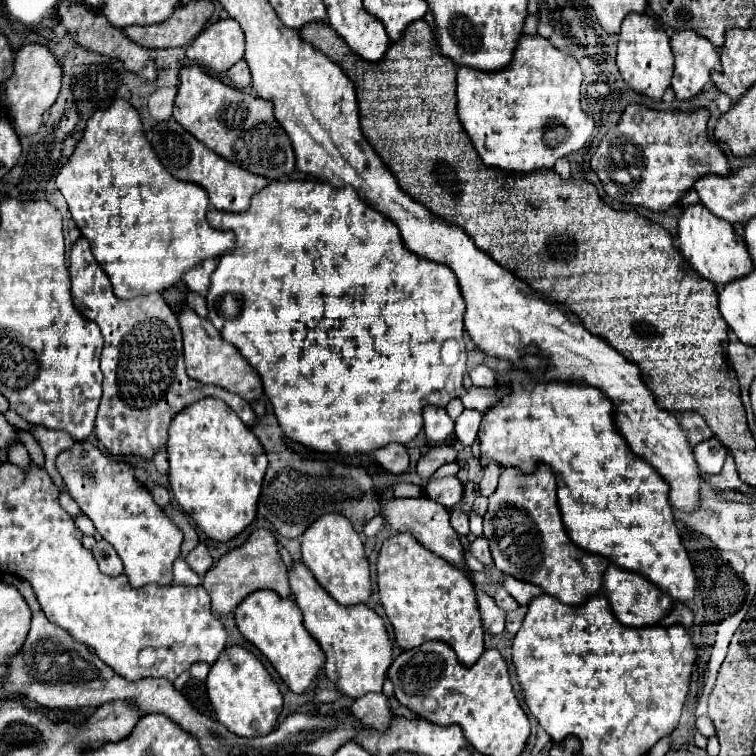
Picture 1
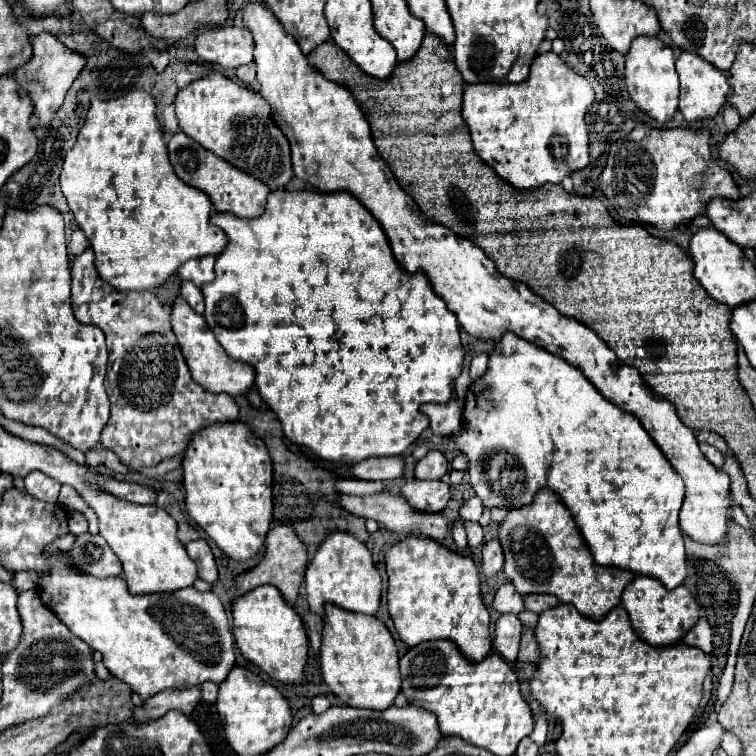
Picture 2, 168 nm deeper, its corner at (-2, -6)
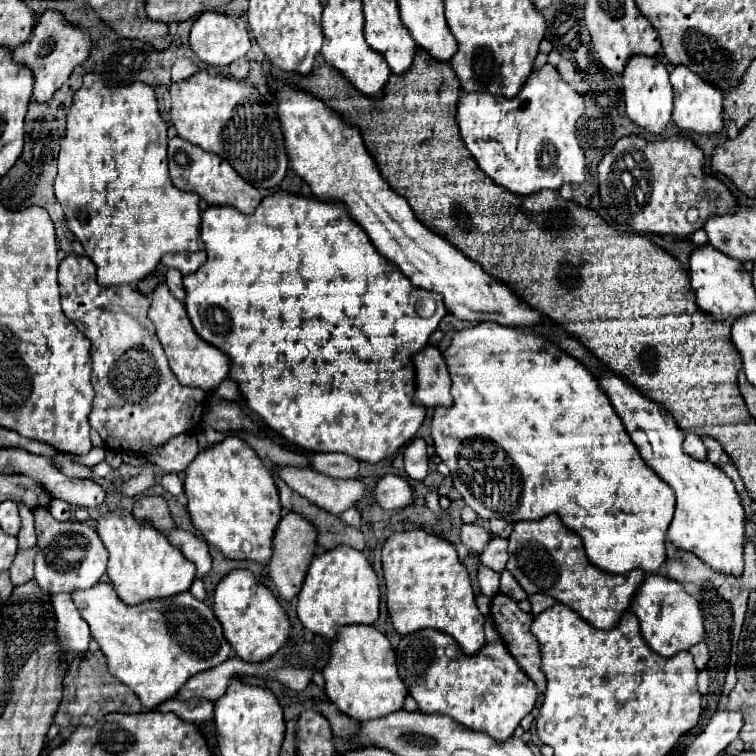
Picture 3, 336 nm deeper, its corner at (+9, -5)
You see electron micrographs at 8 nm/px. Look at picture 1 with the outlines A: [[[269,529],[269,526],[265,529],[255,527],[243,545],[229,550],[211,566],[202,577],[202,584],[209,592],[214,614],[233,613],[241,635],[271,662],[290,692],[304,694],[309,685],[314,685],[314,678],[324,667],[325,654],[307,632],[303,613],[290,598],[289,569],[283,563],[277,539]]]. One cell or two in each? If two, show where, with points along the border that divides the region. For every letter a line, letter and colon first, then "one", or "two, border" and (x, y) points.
A: two, border (289, 598), (282, 597), (270, 588), (260, 588), (251, 592), (232, 612)

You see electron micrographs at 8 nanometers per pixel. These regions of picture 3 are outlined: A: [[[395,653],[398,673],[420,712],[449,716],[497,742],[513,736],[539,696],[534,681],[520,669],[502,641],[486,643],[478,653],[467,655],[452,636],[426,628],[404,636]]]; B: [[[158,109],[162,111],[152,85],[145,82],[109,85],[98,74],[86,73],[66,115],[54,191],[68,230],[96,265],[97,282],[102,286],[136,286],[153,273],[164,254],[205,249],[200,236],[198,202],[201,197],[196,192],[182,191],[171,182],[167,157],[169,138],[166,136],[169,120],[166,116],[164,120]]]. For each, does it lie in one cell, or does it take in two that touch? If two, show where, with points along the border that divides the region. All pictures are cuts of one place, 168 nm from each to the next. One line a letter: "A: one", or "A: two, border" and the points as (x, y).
A: one
B: one

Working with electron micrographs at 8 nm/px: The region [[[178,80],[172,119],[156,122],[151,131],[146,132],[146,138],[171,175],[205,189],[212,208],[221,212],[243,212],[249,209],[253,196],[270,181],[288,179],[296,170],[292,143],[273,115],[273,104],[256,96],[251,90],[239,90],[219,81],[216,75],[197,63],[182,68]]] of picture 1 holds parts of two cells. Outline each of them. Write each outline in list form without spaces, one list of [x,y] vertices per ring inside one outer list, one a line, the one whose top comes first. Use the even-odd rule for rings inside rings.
[[[197,63],[182,68],[178,80],[172,118],[205,147],[268,181],[288,179],[296,170],[292,143],[273,115],[273,104],[251,90],[239,90],[219,81]]]
[[[174,118],[166,122],[156,122],[151,131],[146,132],[146,138],[150,140],[154,153],[171,175],[180,181],[200,185],[208,193],[210,206],[221,212],[240,213],[249,209],[253,196],[270,182],[266,177],[250,173],[217,155],[174,121]]]

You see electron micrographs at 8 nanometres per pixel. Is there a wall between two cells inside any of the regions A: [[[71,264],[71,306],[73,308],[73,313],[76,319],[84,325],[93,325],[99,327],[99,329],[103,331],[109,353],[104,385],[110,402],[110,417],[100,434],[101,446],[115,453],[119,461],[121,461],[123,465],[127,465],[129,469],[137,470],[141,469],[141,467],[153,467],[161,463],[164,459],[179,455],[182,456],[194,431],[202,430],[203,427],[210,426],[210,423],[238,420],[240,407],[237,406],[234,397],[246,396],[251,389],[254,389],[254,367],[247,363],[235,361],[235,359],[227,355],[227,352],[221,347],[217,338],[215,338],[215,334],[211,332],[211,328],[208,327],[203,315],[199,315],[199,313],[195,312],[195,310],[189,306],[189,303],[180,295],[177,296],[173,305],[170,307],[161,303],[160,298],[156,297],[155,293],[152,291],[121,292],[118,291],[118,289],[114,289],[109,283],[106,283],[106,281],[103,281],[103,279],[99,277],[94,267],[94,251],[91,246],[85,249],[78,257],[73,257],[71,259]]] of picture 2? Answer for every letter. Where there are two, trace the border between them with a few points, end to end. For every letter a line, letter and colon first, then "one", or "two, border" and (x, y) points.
A: two, border (171, 307), (170, 324), (192, 380), (208, 391), (227, 392), (233, 397)

